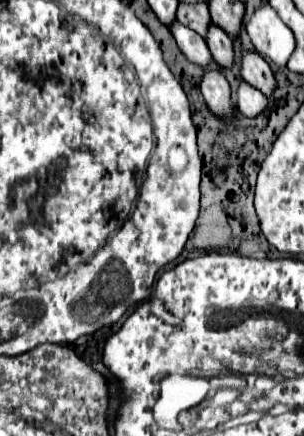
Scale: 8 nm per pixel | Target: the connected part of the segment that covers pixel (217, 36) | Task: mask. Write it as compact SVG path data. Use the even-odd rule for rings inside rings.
M211 25L209 33L207 33L207 45L209 45L209 51L213 55L213 61L227 69L235 63L235 53L233 53L233 41L229 39L227 33L223 33L217 25Z

